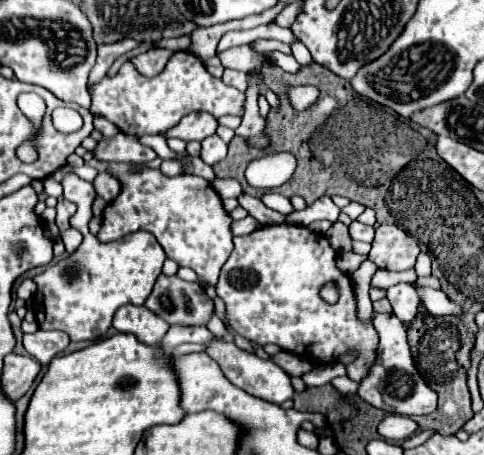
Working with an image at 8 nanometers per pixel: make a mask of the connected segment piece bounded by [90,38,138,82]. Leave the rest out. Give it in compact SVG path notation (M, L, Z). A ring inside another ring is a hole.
M124 38L122 42L112 42L112 44L106 44L106 46L98 46L98 60L96 60L96 66L92 68L90 72L90 82L98 82L106 76L106 72L110 70L110 66L114 64L116 58L120 58L122 54L134 50L138 46L136 40L132 38Z

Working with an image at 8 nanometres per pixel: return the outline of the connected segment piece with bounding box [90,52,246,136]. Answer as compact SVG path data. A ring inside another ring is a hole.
M176 52L162 74L154 78L142 76L132 64L122 64L116 76L104 78L96 84L96 88L90 88L90 96L90 112L94 116L106 118L114 126L118 126L120 132L136 136L164 134L190 112L208 112L216 120L228 114L242 116L242 106L246 100L244 92L226 86L222 80L208 74L202 60L190 52Z

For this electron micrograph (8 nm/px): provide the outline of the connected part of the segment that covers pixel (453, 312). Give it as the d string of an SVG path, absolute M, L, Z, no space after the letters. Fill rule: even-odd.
M416 282L412 284L418 292L418 296L424 300L426 308L434 314L434 316L462 316L464 310L460 304L452 302L442 290L434 290L434 288L420 288Z

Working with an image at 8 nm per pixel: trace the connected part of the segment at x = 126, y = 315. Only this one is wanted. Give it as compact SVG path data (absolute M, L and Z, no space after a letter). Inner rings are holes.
M126 304L122 308L116 310L112 326L118 332L130 332L136 334L140 342L144 344L158 344L162 342L164 334L168 332L170 324L162 322L162 318L158 318L154 312L146 310L146 306L134 306L134 304Z

